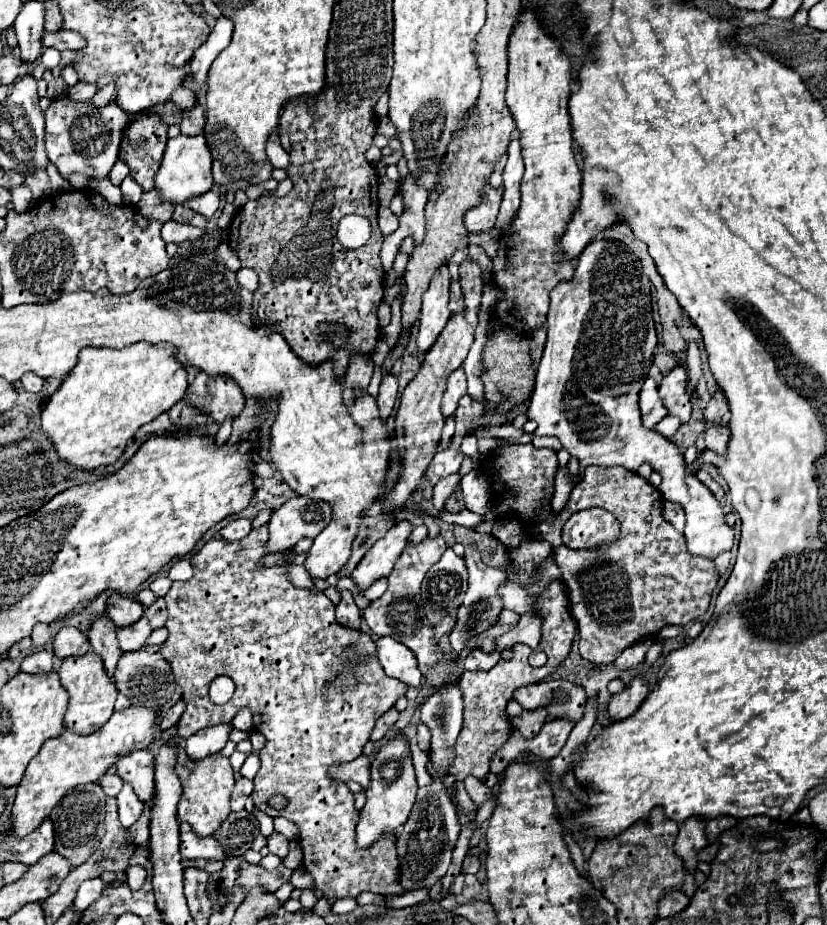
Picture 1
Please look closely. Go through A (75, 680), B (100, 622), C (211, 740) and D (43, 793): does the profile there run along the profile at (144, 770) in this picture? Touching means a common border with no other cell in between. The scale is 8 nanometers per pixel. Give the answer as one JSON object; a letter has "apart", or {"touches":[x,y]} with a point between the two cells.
{"A":"apart","B":"apart","C":"apart","D":{"touches":[128,754]}}

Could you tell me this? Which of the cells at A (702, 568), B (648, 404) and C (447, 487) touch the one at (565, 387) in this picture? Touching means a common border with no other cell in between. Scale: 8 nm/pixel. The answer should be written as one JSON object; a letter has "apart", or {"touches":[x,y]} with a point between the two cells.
{"A":{"touches":[610,466]},"B":{"touches":[639,408]},"C":"apart"}

